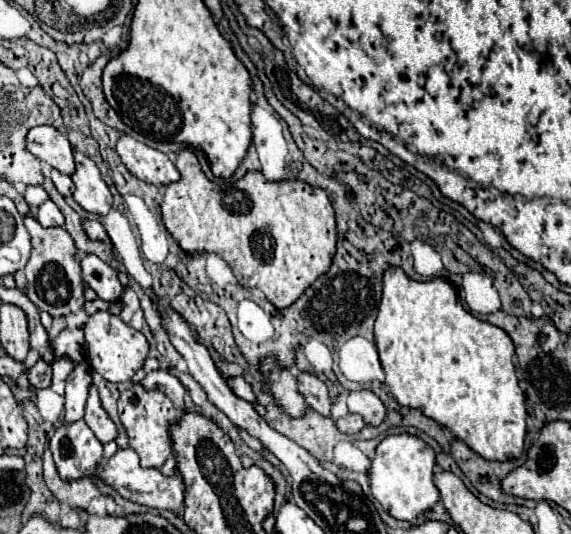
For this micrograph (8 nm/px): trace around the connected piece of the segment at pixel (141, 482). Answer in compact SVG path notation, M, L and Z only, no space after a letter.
M119 448L107 462L101 462L101 466L97 466L97 478L101 478L129 502L137 502L157 510L171 510L175 514L183 512L185 486L181 476L163 476L157 468L141 468L139 456L131 448Z

